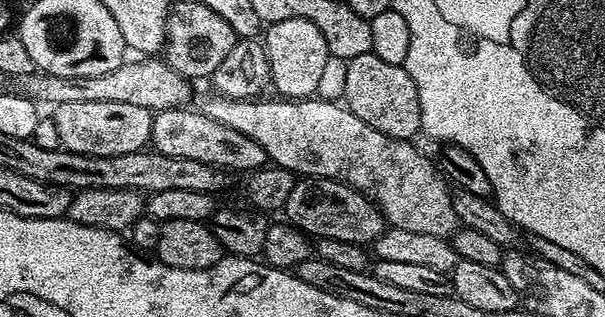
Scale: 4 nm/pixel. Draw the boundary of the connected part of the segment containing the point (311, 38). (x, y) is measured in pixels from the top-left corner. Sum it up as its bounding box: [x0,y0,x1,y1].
[263,18,331,100]

